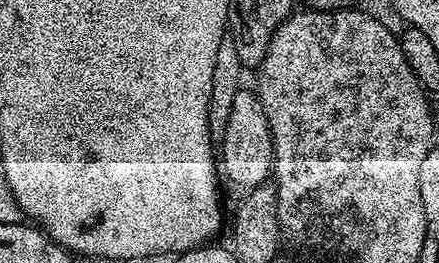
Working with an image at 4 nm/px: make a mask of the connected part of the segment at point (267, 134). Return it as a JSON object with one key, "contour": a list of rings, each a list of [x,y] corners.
{"contour":[[[241,91],[233,99],[232,111],[229,112],[228,126],[221,140],[222,174],[243,191],[256,189],[258,185],[272,180],[275,167],[275,148],[271,138],[271,128],[265,119],[265,111],[261,107],[258,96],[254,92]]]}

